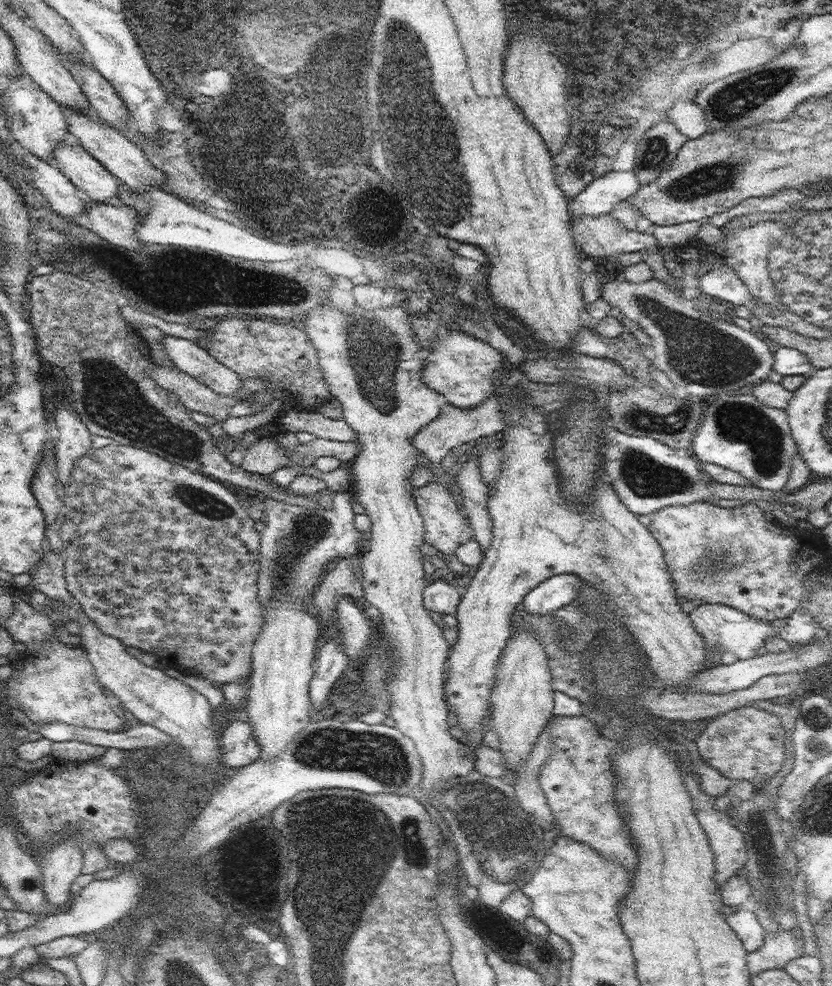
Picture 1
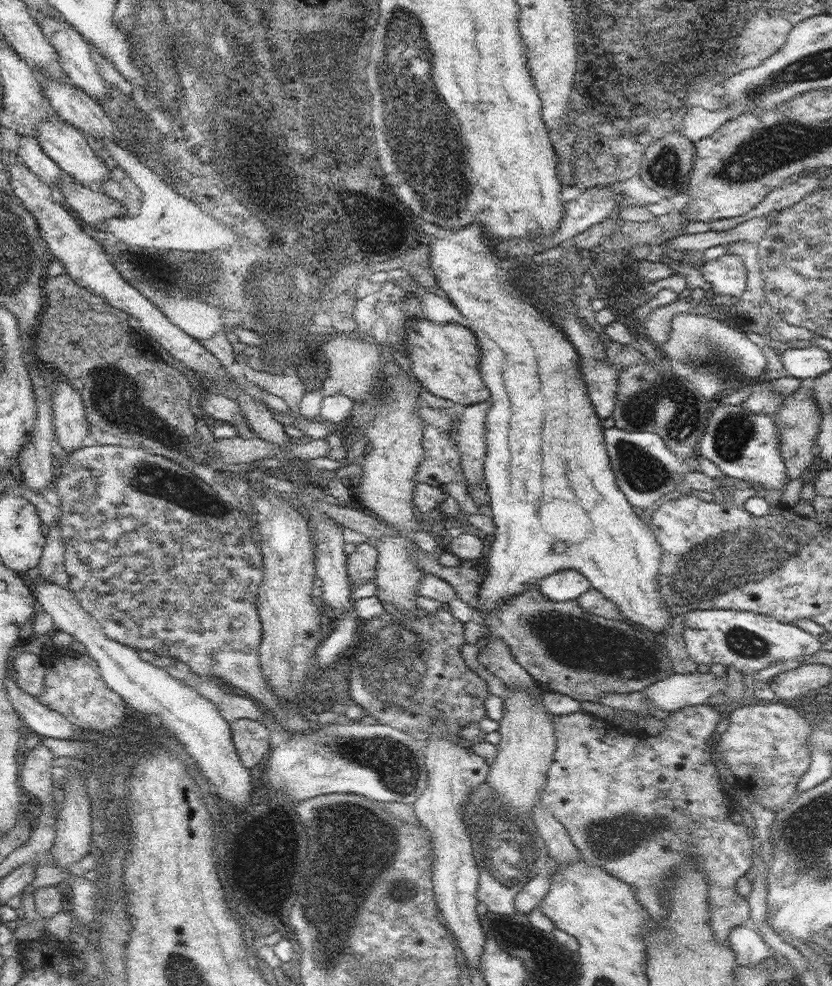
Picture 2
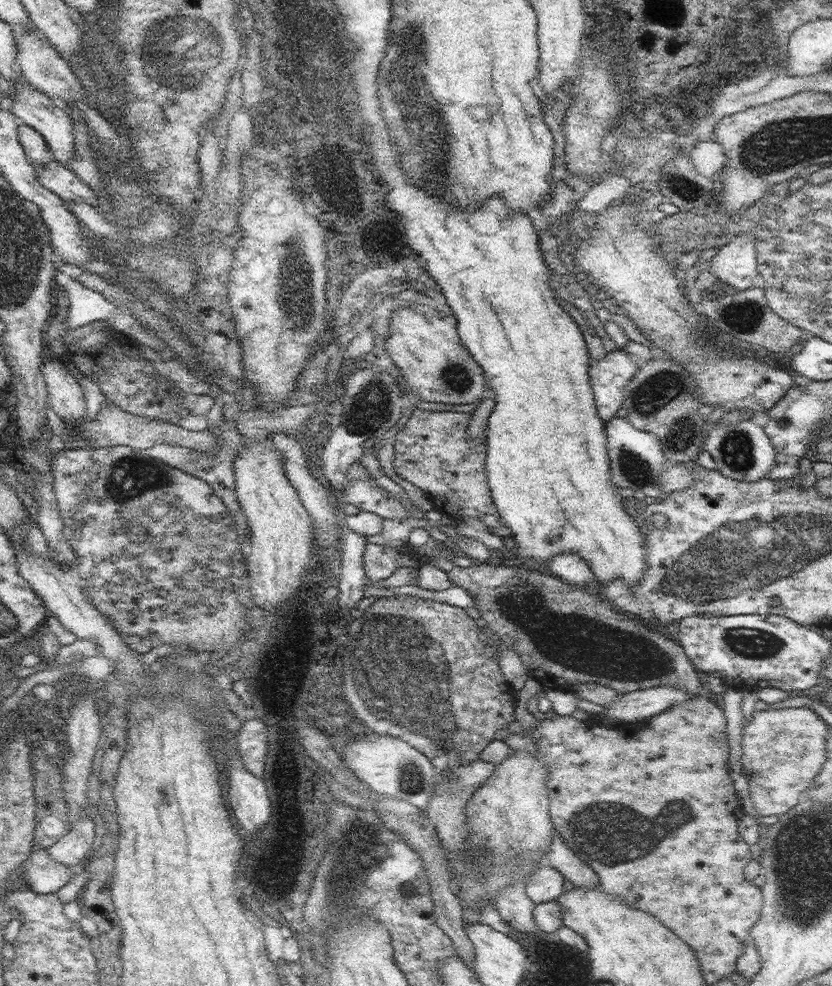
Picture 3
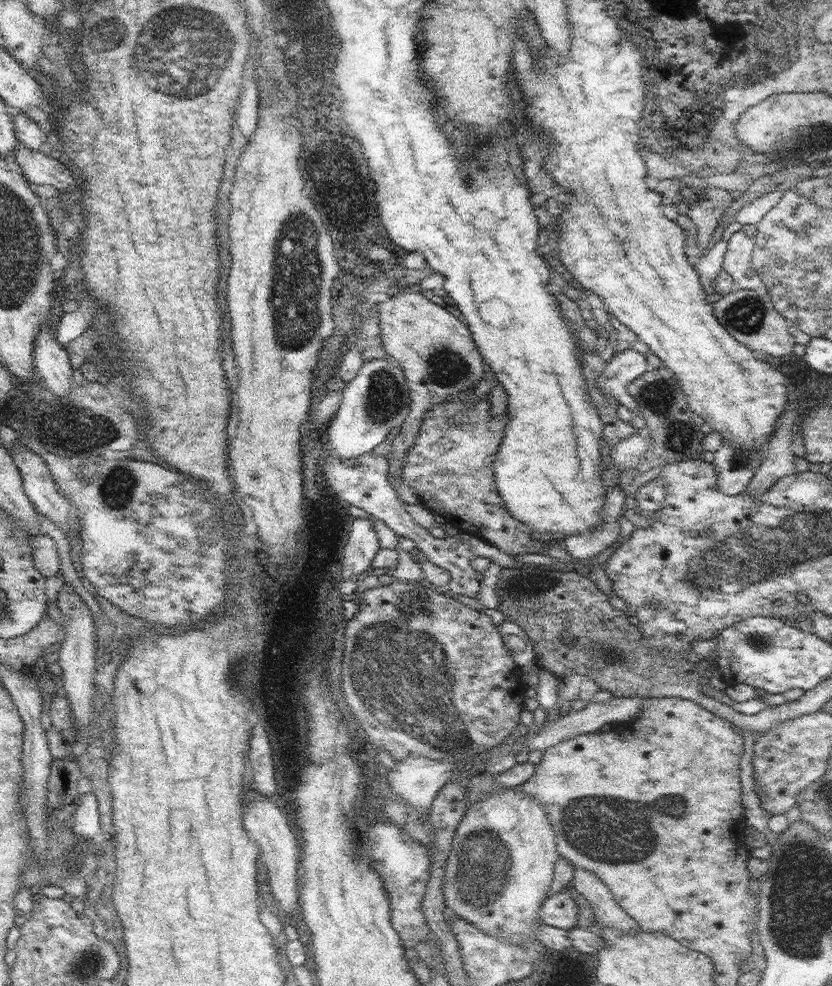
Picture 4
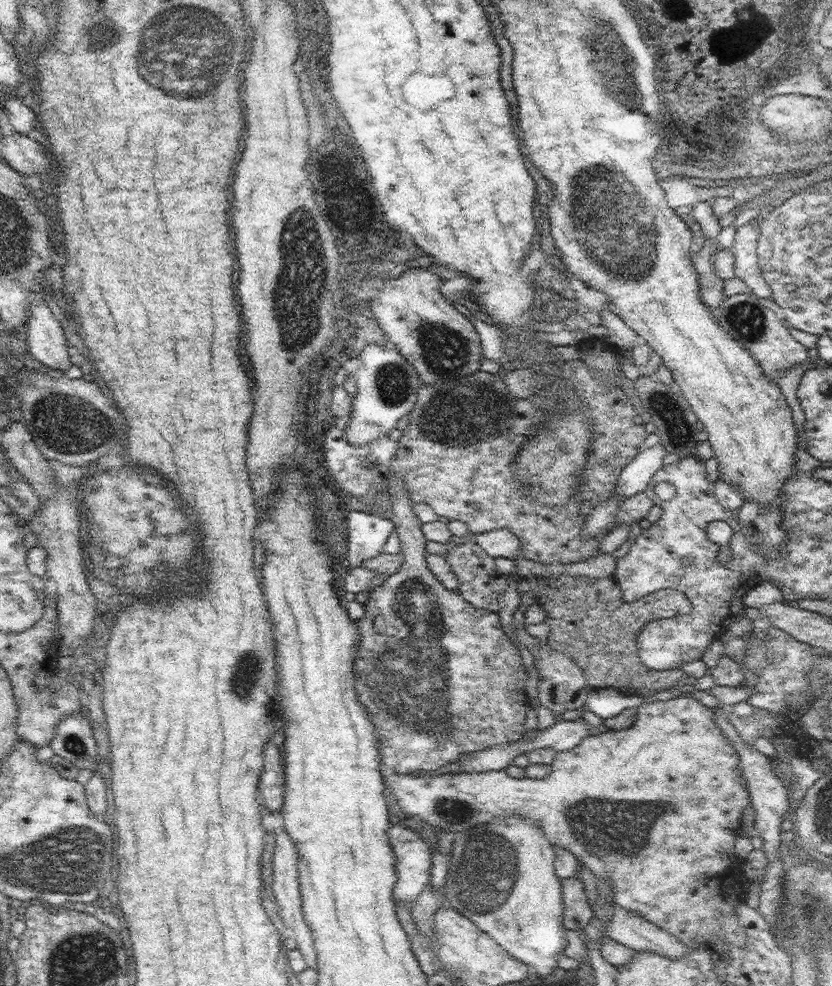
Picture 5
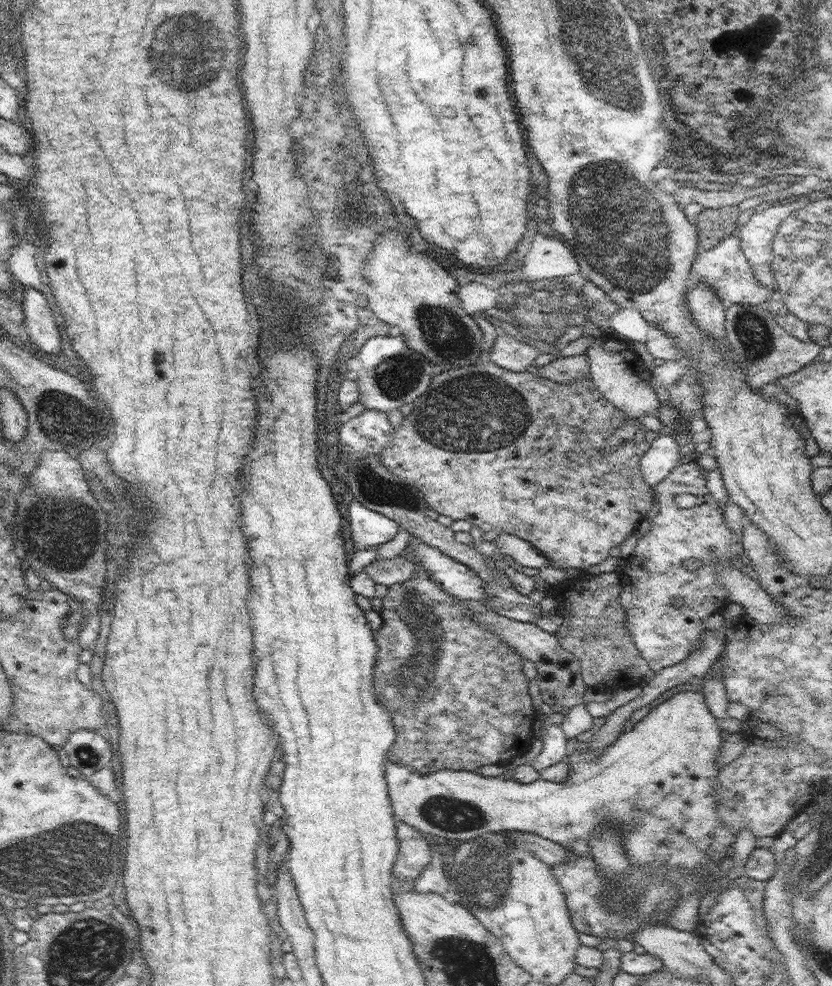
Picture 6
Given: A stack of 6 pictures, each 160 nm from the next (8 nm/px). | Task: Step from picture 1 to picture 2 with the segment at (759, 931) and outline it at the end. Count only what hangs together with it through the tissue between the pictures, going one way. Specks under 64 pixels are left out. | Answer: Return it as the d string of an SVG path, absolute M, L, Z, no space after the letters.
M749 919L749 923L744 926L735 926L730 931L729 947L734 951L738 966L758 965L773 953L755 928L752 919Z

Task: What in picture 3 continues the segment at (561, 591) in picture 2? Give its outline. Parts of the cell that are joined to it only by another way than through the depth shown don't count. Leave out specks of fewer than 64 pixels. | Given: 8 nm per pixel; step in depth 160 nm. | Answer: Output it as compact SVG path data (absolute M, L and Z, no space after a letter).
M562 552L554 556L548 564L550 572L573 587L582 587L586 582L594 580L595 574L590 566L574 552Z

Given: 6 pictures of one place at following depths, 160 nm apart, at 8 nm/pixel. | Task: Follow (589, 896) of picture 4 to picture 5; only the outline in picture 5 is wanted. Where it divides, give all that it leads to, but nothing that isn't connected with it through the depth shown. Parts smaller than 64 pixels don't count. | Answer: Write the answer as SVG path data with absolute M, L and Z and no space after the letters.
M612 896L605 901L613 904L610 924L604 930L604 934L611 940L635 951L663 954L672 961L676 961L677 958L692 951L687 944L678 940L676 935L670 934L656 923L651 923L644 917L636 917L616 905Z

